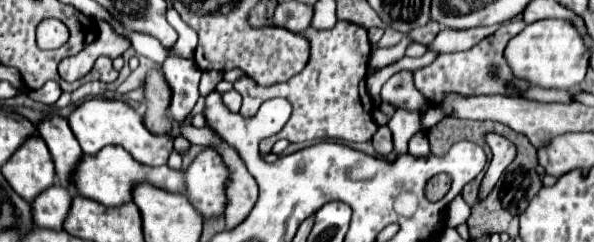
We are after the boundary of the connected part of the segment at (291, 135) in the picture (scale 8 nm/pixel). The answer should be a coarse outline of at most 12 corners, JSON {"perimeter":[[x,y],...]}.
{"perimeter":[[307,27],[301,75],[233,85],[243,117],[271,97],[293,107],[261,141],[361,143],[379,127],[365,89],[367,29]]}

